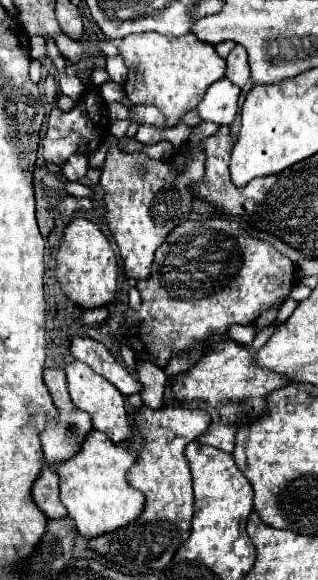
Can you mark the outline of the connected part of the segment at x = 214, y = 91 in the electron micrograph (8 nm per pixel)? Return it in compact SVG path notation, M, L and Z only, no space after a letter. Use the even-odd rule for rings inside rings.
M220 78L208 88L206 96L202 98L198 106L200 118L212 120L220 126L232 124L238 112L238 98L240 98L240 88L228 82L228 78Z

